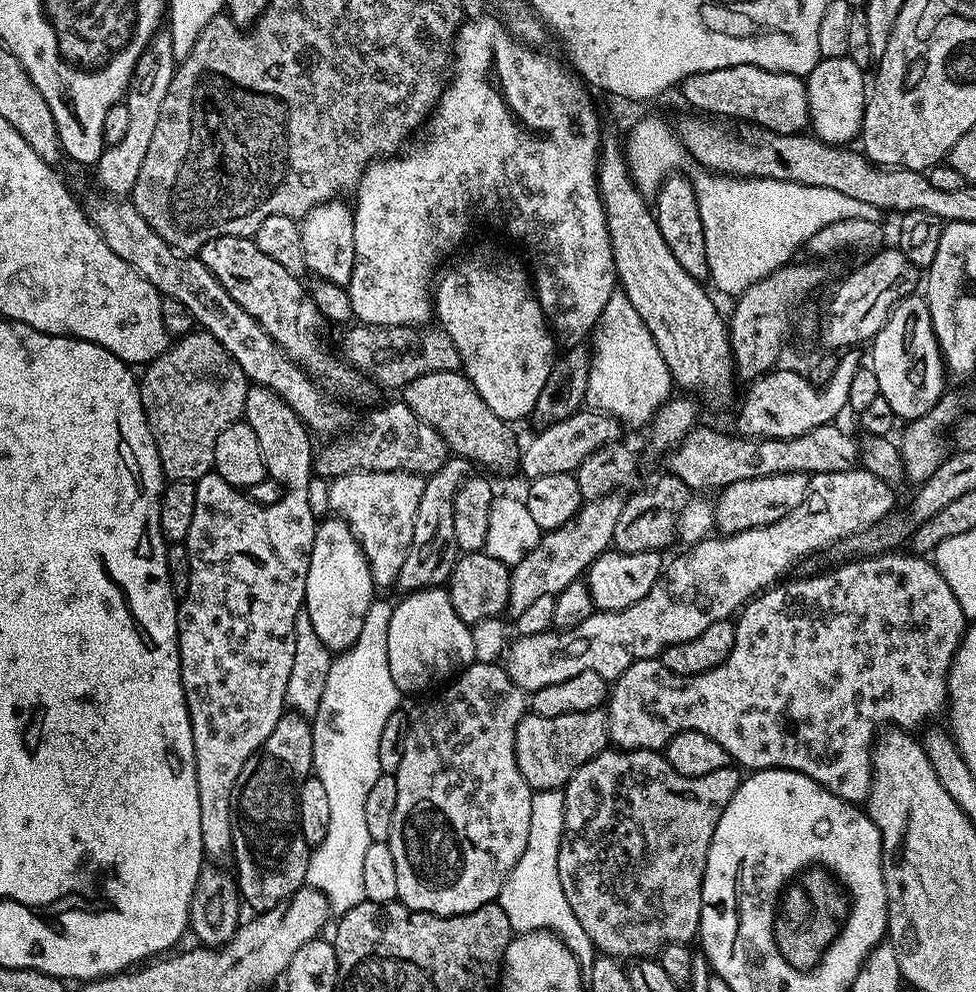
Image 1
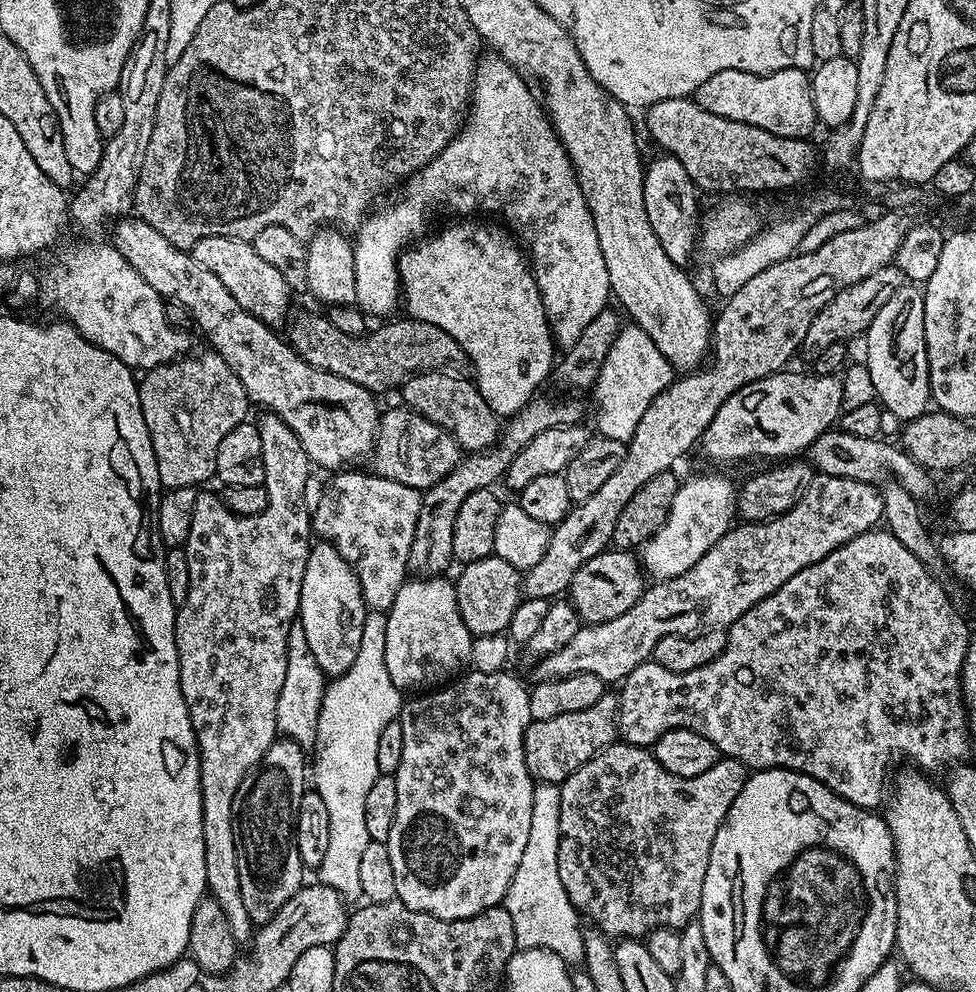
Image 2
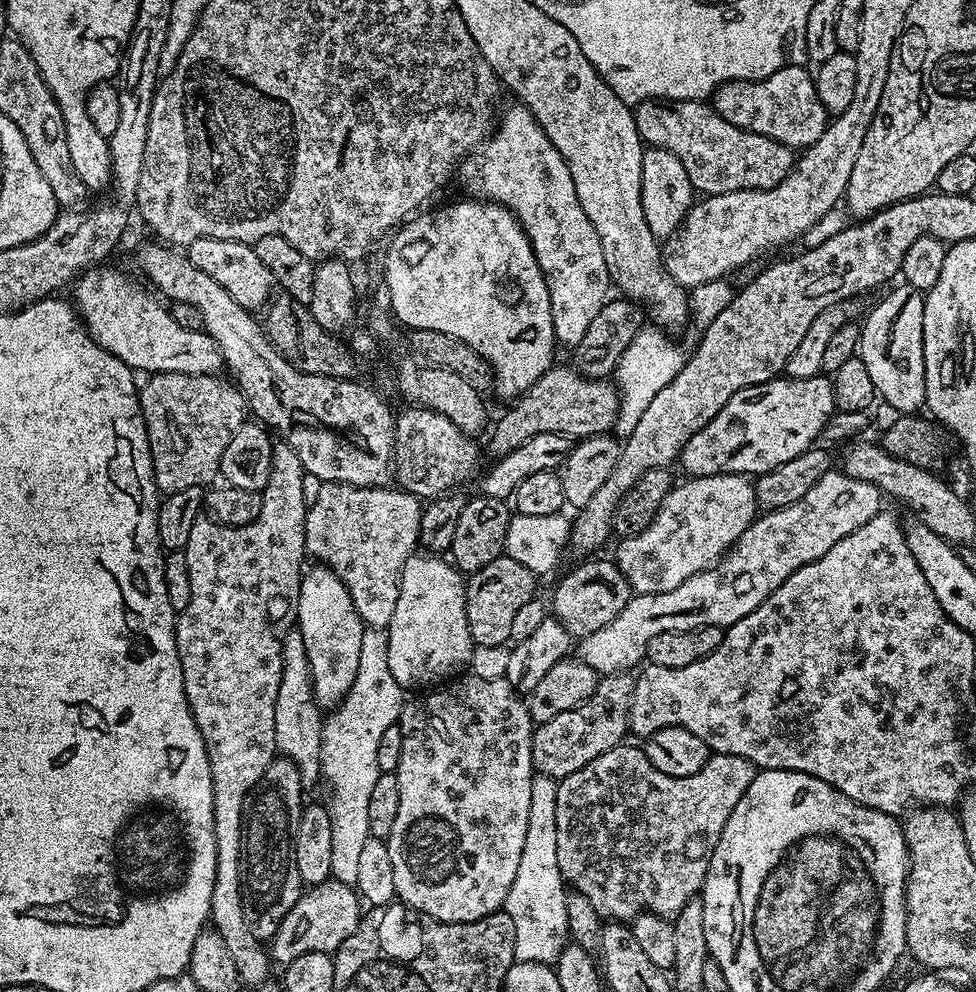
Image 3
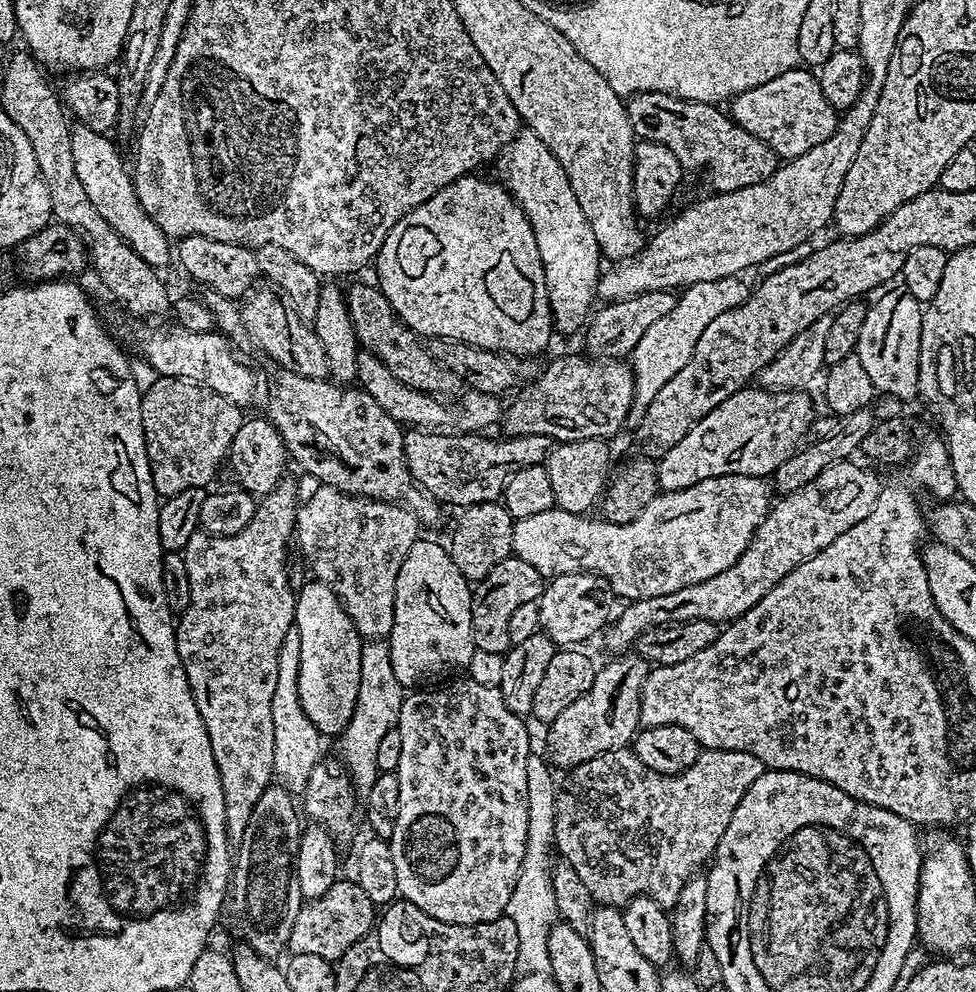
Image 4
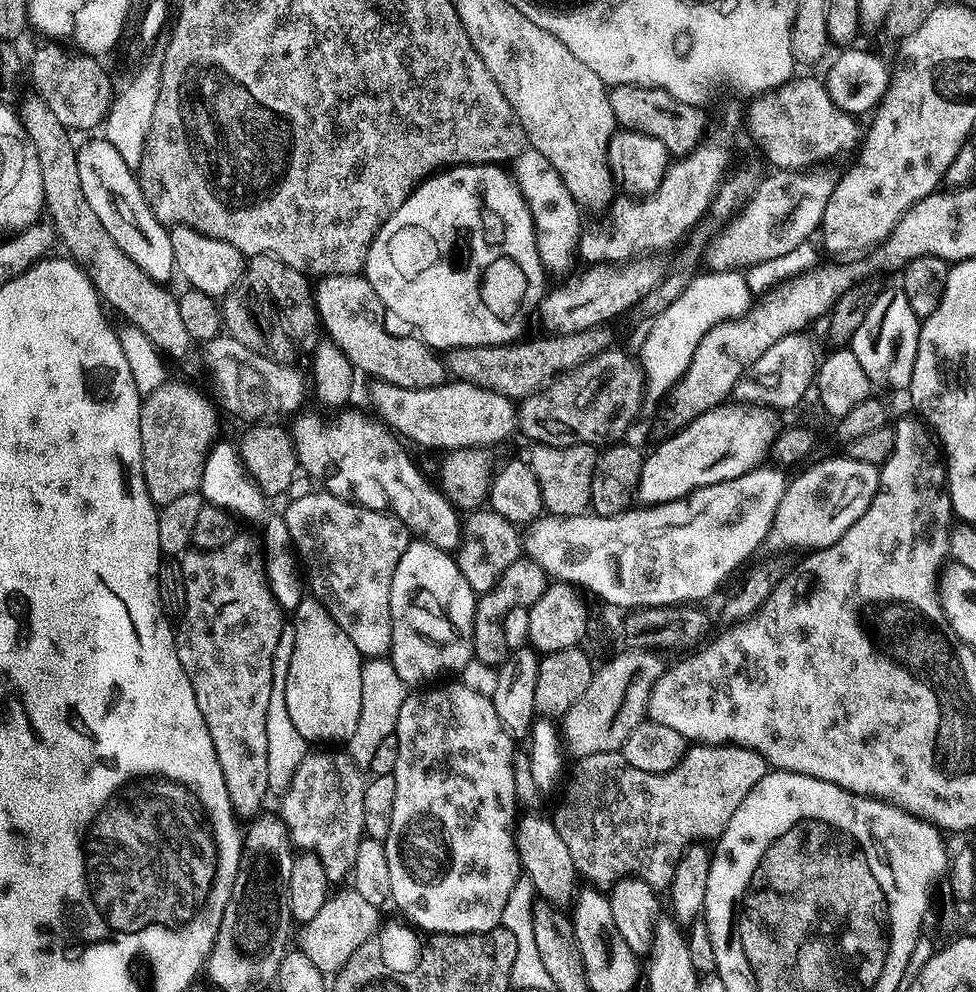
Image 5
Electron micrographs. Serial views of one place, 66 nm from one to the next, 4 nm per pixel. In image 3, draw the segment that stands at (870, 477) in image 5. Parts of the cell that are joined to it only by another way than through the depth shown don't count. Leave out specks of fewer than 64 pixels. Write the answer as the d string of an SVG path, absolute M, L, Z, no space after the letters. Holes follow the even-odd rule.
M843 470L825 472L822 478L818 478L818 482L814 482L814 486L810 486L810 490L806 490L802 498L798 498L798 502L757 515L752 525L733 542L732 547L715 564L686 578L682 586L674 586L674 590L665 592L641 592L633 595L627 606L618 614L618 618L614 618L614 622L606 622L602 630L594 630L579 641L578 659L601 674L623 672L632 670L632 667L635 669L647 657L650 638L666 634L666 630L690 630L706 626L718 626L727 630L734 622L746 618L746 614L762 606L762 602L766 602L766 598L770 598L770 594L774 594L774 590L778 590L778 586L782 586L782 582L786 582L786 578L790 578L794 570L822 558L822 554L826 554L830 546L846 538L846 534L854 534L854 530L866 526L866 522L870 522L870 518L874 518L877 512L881 511L880 499L880 489L870 482L850 478Z

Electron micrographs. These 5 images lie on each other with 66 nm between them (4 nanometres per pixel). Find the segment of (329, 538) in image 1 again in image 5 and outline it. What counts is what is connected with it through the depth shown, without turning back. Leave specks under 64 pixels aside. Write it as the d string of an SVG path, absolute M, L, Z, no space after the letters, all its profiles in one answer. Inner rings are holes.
M312 594L305 595L301 604L297 606L290 620L290 627L294 630L294 654L290 654L290 670L286 682L286 708L290 710L290 720L294 722L294 726L297 727L304 740L309 742L317 740L320 743L317 745L320 746L335 745L332 744L335 740L346 742L354 734L354 729L358 727L358 714L362 714L362 657L358 646L354 646L354 642L350 642L350 638L346 636L346 630L342 630L342 626L338 626L336 619L330 615L327 603Z

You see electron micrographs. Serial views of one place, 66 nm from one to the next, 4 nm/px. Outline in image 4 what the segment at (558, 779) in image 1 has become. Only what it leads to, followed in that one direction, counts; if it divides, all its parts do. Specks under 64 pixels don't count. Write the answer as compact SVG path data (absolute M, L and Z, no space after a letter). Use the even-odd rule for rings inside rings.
M635 654L613 656L616 657L609 664L601 663L597 667L594 686L586 694L582 694L578 702L566 706L566 710L562 710L562 714L558 714L558 718L547 725L546 756L557 769L571 770L582 762L590 762L590 758L598 758L598 754L628 748L641 727L640 699L650 665Z

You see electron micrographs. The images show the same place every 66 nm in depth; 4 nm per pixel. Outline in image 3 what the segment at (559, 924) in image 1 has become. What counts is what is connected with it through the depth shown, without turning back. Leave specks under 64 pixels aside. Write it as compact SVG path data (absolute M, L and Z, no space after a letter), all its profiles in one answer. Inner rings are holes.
M539 774L533 775L532 785L530 786L530 822L526 822L526 843L522 845L522 859L518 862L518 874L514 874L514 882L504 899L503 911L508 912L511 920L514 921L514 954L519 962L538 962L539 964L551 965L558 959L560 951L564 949L564 945L569 943L570 940L568 914L566 912L570 892L566 887L562 870L558 866L558 790L556 786L557 781L553 777L541 776Z

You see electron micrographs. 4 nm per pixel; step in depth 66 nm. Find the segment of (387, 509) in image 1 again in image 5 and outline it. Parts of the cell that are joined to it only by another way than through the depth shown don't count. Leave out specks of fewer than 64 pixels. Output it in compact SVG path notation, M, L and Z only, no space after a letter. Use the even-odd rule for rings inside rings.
M313 490L306 498L287 503L284 524L296 543L299 559L307 563L307 575L316 572L316 584L322 586L328 612L358 646L361 657L387 657L392 632L390 582L410 543L408 528L389 512L363 508L327 490Z

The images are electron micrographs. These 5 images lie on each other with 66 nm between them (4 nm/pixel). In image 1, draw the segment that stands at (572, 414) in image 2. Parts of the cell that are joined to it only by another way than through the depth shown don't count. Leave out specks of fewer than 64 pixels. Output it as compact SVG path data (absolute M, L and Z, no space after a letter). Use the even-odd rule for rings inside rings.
M452 454L445 464L438 466L438 470L434 470L434 474L425 479L422 502L418 502L418 514L414 518L414 538L410 542L406 562L402 562L402 570L398 570L395 582L395 587L401 588L401 593L407 594L423 588L447 585L448 579L452 576L452 568L458 559L454 538L454 498L473 472L472 461Z

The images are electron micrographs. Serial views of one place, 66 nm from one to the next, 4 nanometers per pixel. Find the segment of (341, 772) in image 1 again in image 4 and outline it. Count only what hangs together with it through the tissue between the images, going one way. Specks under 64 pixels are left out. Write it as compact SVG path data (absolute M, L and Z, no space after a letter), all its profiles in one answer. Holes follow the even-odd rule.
M382 639L368 640L364 644L354 714L338 737L338 760L347 772L352 787L364 794L368 793L370 786L374 786L378 775L378 742L382 742L382 738L386 738L386 734L397 727L400 707L406 695L405 687L394 676L388 643L387 639Z

